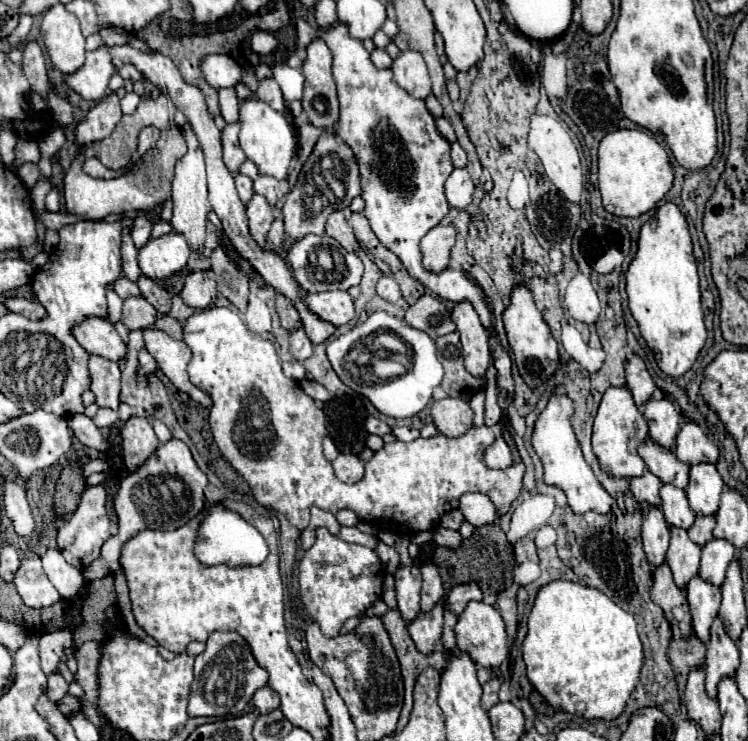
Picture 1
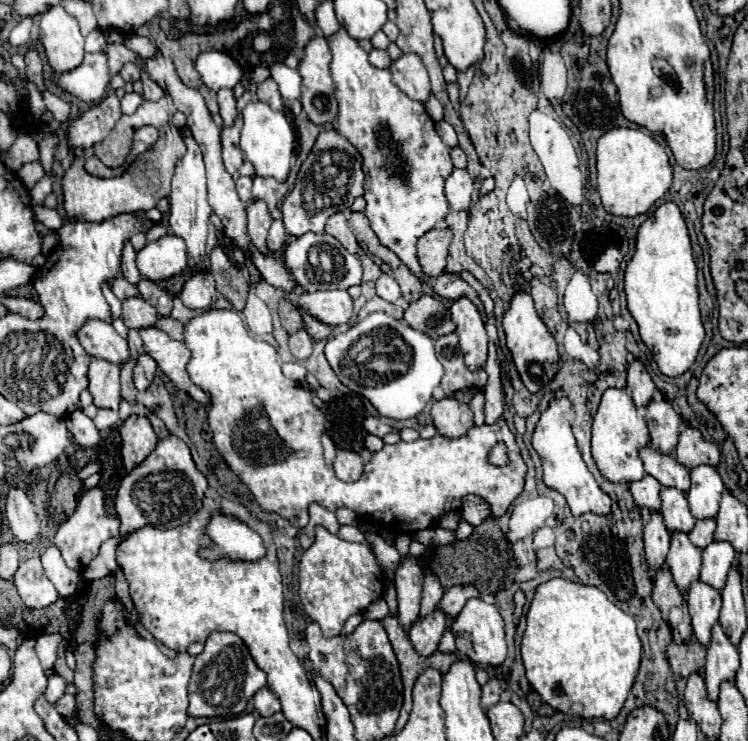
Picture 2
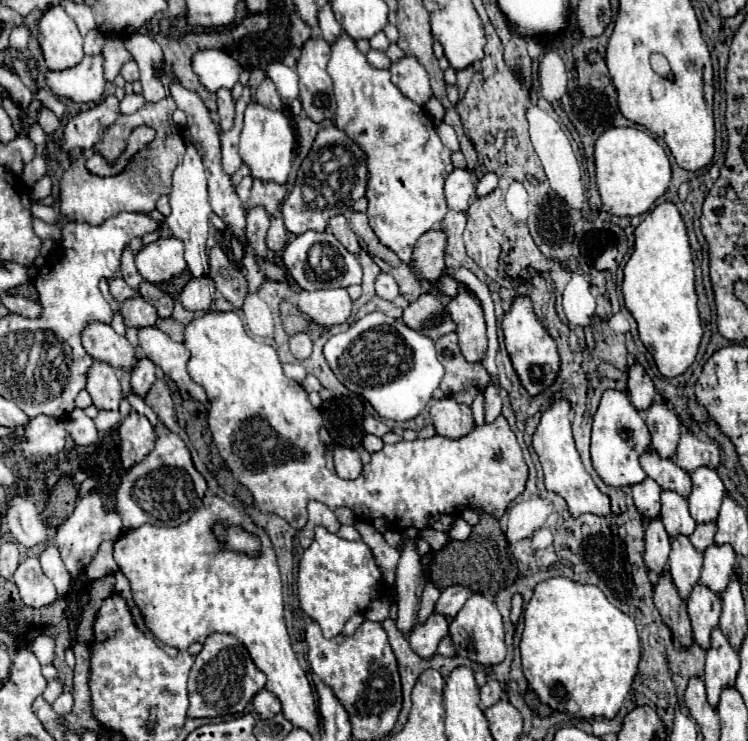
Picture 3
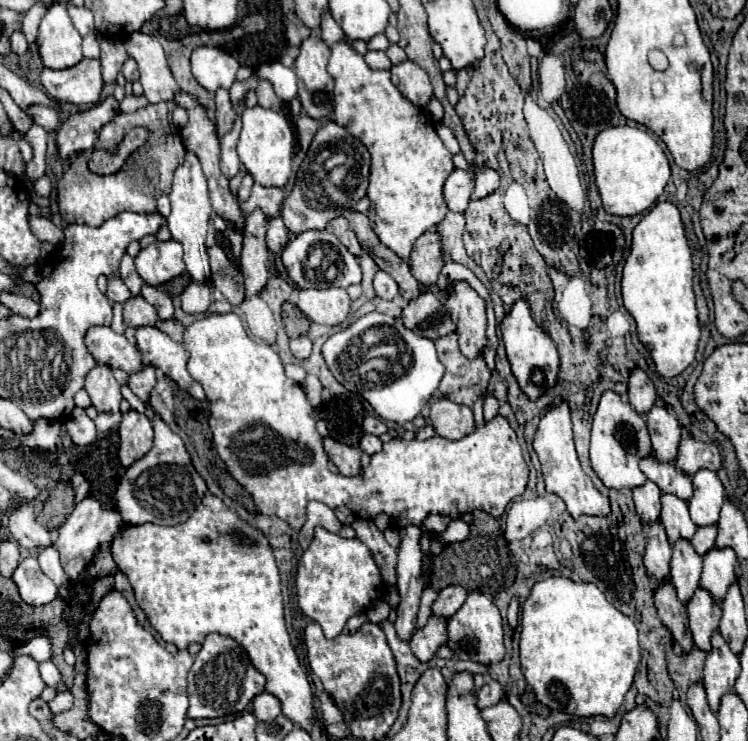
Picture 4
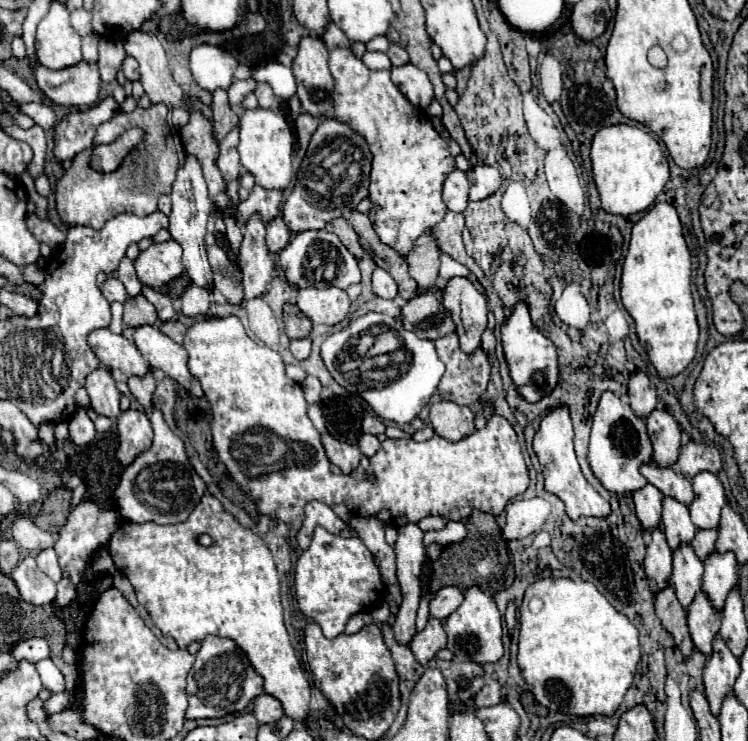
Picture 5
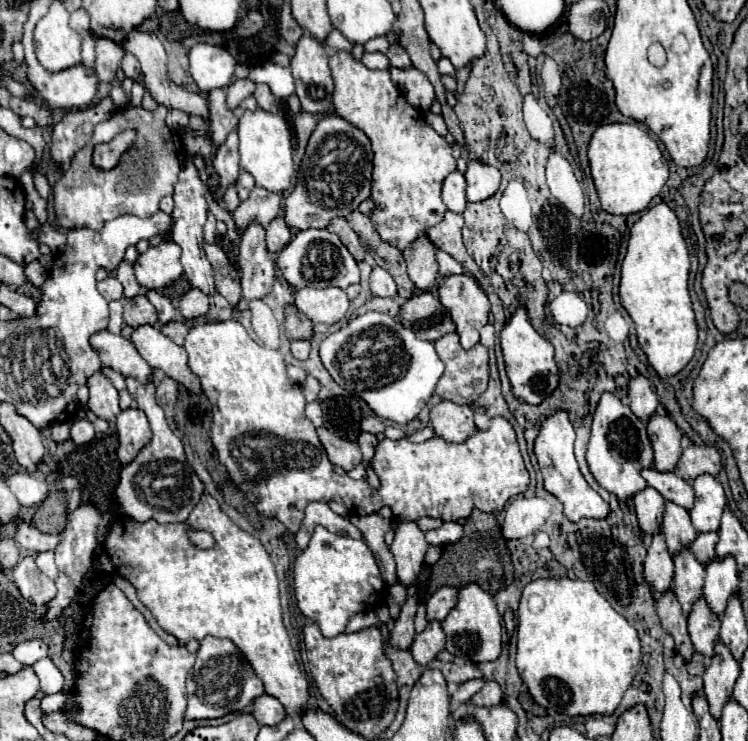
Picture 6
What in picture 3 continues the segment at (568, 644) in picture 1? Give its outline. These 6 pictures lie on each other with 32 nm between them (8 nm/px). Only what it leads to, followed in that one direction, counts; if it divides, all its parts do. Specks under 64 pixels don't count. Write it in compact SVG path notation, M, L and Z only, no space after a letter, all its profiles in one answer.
M548 578L534 586L534 594L524 606L524 632L520 640L520 652L524 676L530 688L538 694L540 702L558 712L572 712L572 706L576 706L578 710L574 714L580 718L614 718L638 672L640 640L634 620L612 606L600 588L568 578Z

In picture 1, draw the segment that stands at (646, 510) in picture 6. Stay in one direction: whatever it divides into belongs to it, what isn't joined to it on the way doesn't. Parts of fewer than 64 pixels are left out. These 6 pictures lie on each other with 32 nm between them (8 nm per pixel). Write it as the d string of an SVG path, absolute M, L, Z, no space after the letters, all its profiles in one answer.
M648 470L644 472L642 478L630 480L630 490L632 490L634 498L646 506L660 506L660 496L658 496L660 486L662 486L660 480L656 480L656 476L652 476L652 472L648 472Z

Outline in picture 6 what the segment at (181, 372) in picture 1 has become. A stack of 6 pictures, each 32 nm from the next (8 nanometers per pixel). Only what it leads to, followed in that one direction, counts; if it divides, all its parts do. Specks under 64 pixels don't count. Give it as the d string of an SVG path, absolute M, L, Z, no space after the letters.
M138 326L138 328L134 328L130 340L132 340L134 348L138 350L138 354L152 368L162 370L166 376L174 378L176 382L186 386L190 392L194 392L194 394L200 392L200 382L186 362L188 360L186 350L182 346L174 344L172 340L168 340L168 336L164 336L160 332L160 328Z

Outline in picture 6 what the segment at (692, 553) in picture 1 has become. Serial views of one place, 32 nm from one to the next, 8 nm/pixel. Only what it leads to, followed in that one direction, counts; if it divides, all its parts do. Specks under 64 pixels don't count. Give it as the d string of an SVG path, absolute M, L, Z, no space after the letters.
M686 548L678 556L674 556L674 594L682 606L682 612L688 616L692 610L692 604L702 596L702 586L704 586L704 576L706 570L704 566L692 556L692 552Z

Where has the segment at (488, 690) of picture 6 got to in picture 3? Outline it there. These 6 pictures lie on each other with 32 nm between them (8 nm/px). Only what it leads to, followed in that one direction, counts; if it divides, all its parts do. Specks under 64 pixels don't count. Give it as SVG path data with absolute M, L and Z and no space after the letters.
M490 678L490 680L480 688L480 708L482 708L482 710L490 708L492 704L496 704L496 702L500 700L500 696L502 696L502 686L500 686L500 682L494 680L494 678Z

